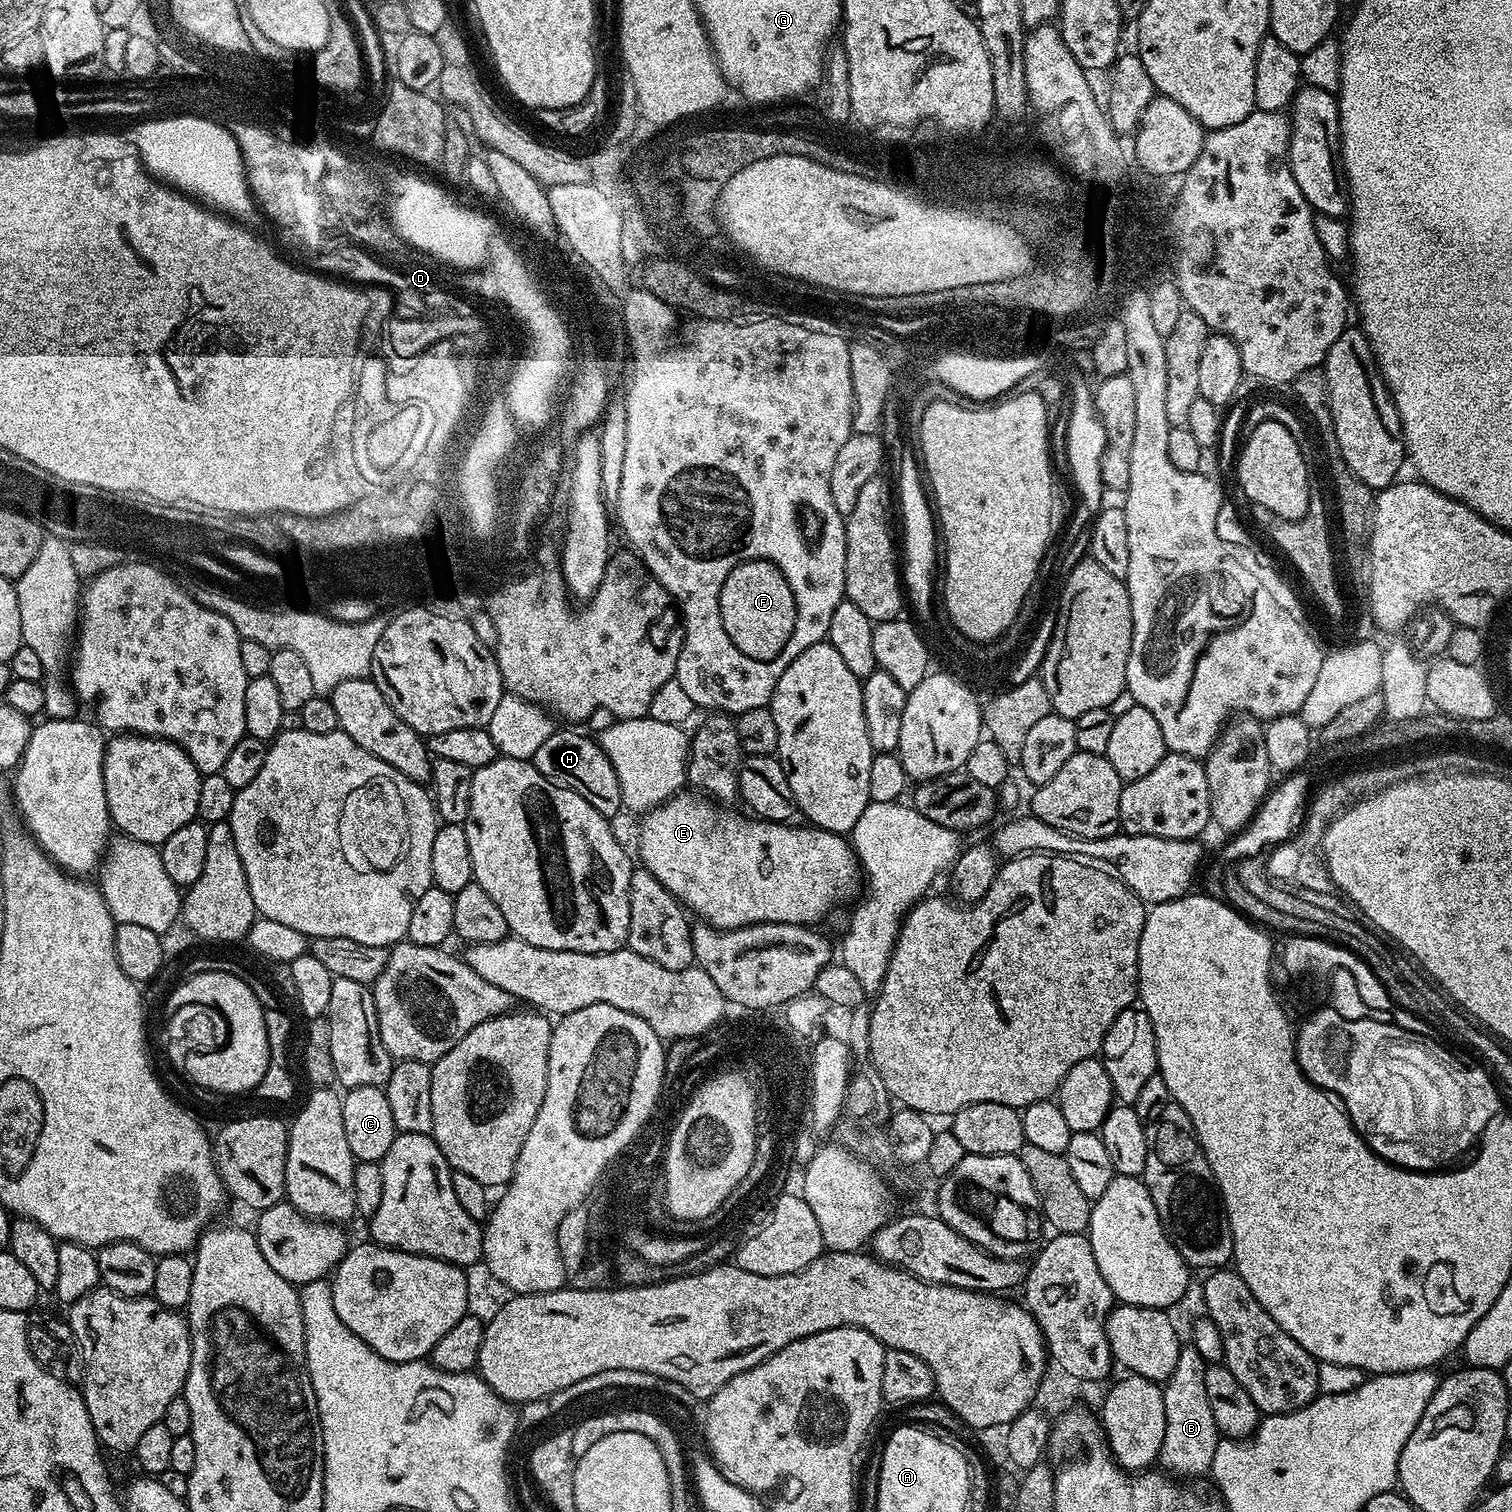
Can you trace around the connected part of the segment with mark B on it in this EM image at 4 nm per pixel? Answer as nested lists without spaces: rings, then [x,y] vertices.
[[[1188,1342],[1178,1354],[1178,1366],[1174,1374],[1163,1381],[1164,1401],[1166,1402],[1166,1438],[1162,1438],[1159,1465],[1165,1473],[1176,1478],[1200,1476],[1211,1473],[1214,1450],[1222,1434],[1214,1422],[1214,1410],[1210,1410],[1210,1398],[1206,1398],[1206,1370],[1209,1361],[1197,1350],[1195,1344]]]

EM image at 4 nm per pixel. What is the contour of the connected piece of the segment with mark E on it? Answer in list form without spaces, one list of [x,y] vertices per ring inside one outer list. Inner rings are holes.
[[[684,790],[679,794],[671,796],[668,801],[664,804],[659,804],[657,808],[651,808],[650,811],[643,813],[642,819],[644,820],[640,824],[640,860],[639,863],[643,867],[650,870],[650,874],[654,874],[654,878],[658,878],[658,882],[662,882],[662,886],[666,886],[666,890],[670,890],[670,894],[676,897],[681,904],[684,905],[685,909],[688,909],[691,913],[697,912],[701,921],[707,922],[712,925],[713,928],[719,928],[721,930],[726,928],[745,928],[751,924],[802,924],[805,926],[816,926],[819,925],[819,920],[835,906],[839,900],[844,900],[847,896],[852,896],[856,891],[861,891],[862,888],[862,867],[860,864],[859,857],[856,856],[856,849],[852,847],[851,843],[841,833],[838,832],[827,832],[825,828],[817,828],[815,826],[803,826],[804,828],[795,828],[795,823],[792,822],[777,822],[774,820],[761,820],[759,818],[753,818],[751,815],[743,816],[740,812],[731,812],[731,807],[725,806],[723,803],[717,802],[703,794],[693,794],[691,791]]]

